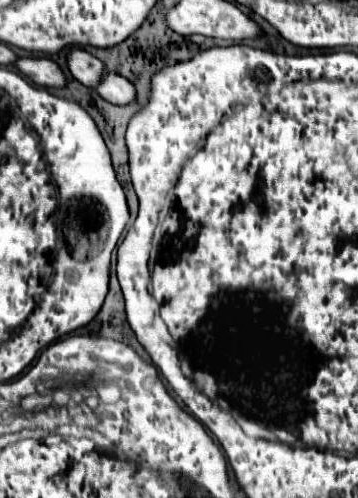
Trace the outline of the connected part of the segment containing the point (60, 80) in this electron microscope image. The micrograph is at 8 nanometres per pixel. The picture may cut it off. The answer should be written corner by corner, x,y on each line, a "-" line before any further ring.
18,58
16,68
34,84
46,88
66,88
66,76
50,58

